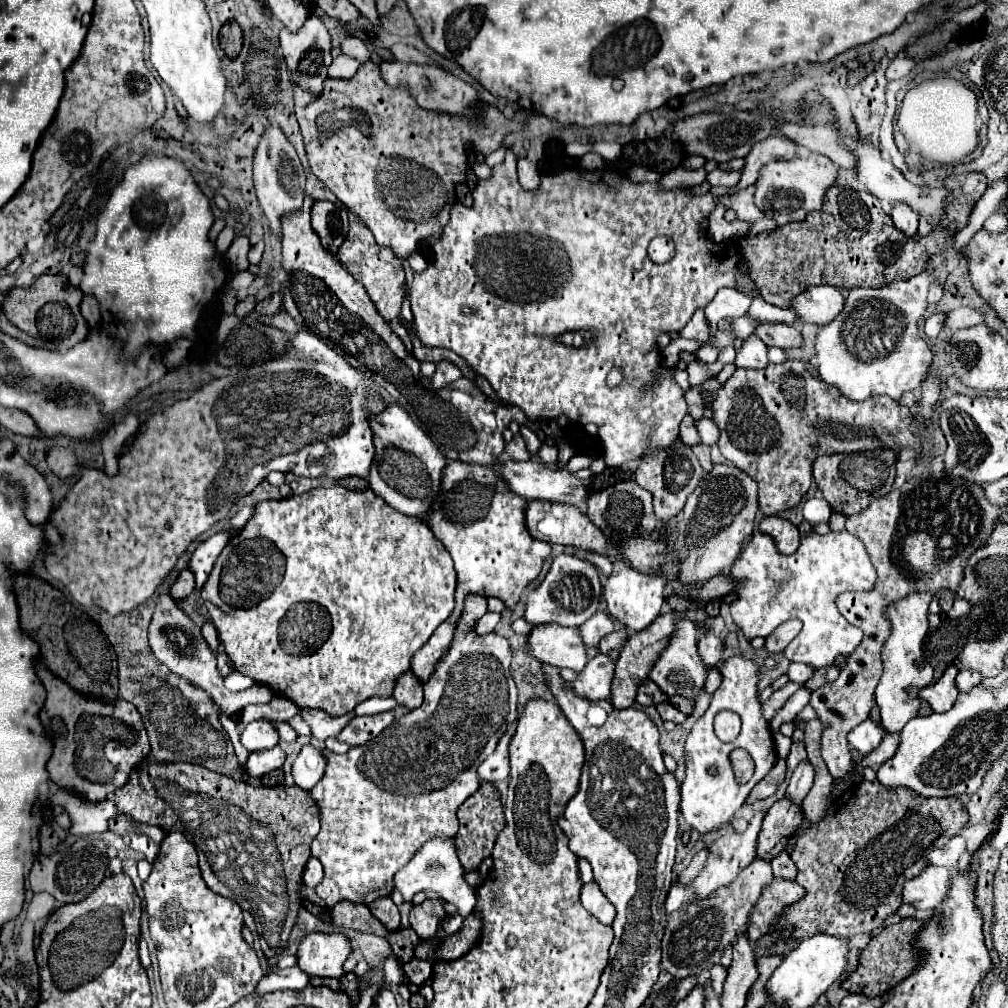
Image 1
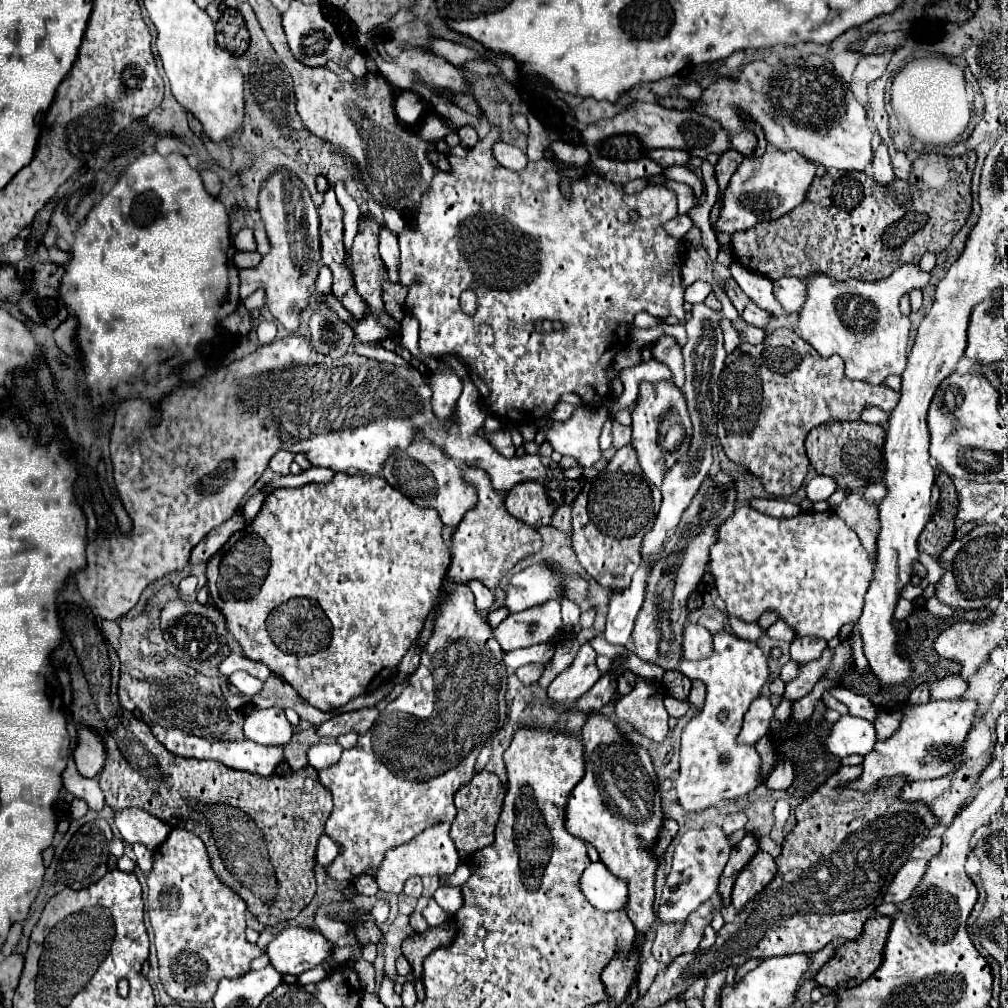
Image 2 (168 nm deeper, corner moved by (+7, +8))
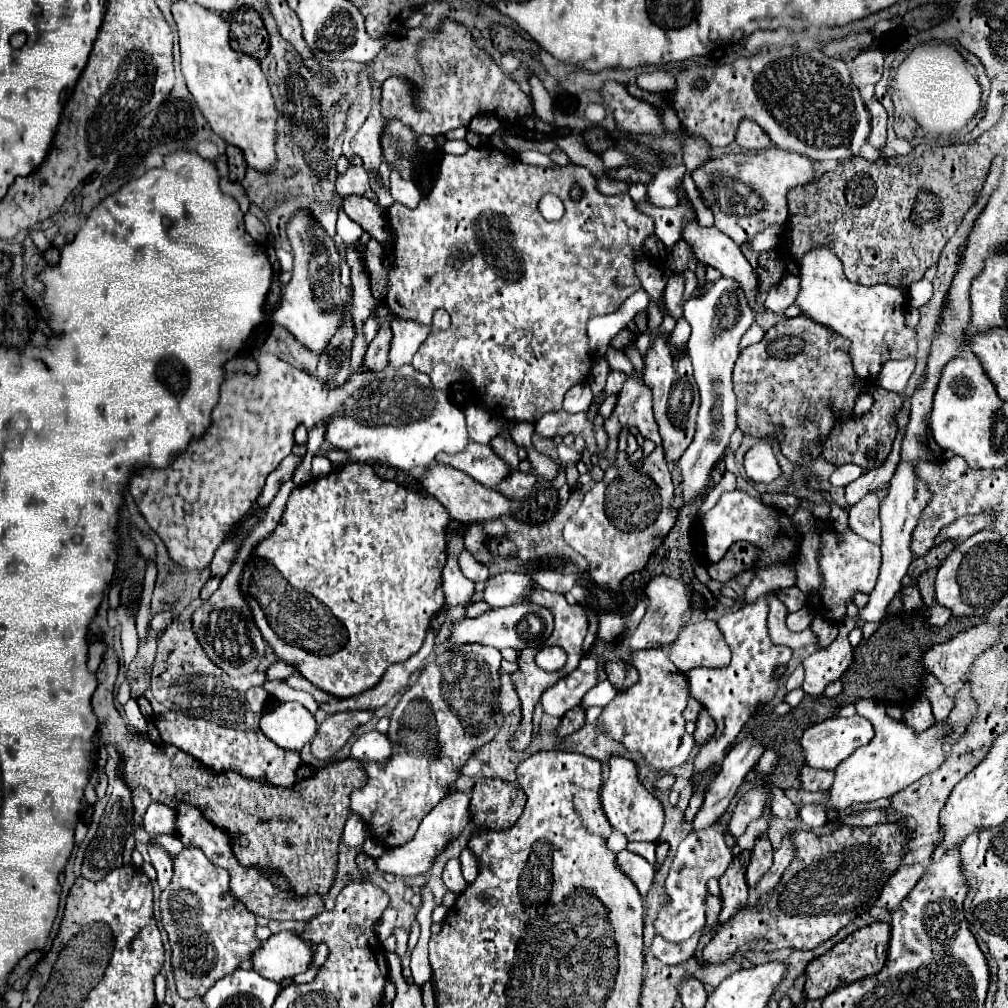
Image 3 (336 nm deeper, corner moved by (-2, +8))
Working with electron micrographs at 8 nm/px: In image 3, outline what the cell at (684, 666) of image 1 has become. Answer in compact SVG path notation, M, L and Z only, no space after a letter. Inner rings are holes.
M666 575L654 577L646 585L646 599L648 599L648 609L642 621L638 623L636 631L628 639L630 649L650 649L652 645L670 645L680 633L680 629L690 621L690 587L682 581L670 579Z

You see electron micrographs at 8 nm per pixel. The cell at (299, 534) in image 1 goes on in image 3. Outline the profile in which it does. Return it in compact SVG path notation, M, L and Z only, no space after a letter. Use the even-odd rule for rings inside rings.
M346 463L344 467L324 475L316 477L304 485L300 485L296 491L292 491L292 497L288 499L284 517L280 525L274 529L274 533L264 539L254 553L254 559L250 561L250 583L242 585L242 591L246 595L246 601L252 605L252 613L256 617L256 625L260 633L266 637L274 653L292 663L298 673L302 673L312 685L318 689L324 689L326 693L332 693L336 697L354 697L370 687L374 687L390 663L406 661L410 655L414 655L426 637L426 629L432 621L432 617L444 606L444 593L442 591L442 570L447 561L446 556L446 521L448 513L442 507L440 501L434 497L422 497L414 491L408 491L406 487L380 479L374 469L366 463Z

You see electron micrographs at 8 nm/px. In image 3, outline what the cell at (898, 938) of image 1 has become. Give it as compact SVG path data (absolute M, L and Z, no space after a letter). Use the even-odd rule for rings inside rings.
M872 923L860 927L840 943L836 943L828 953L816 957L806 967L806 983L804 983L804 997L806 999L824 999L838 987L854 983L862 977L878 973L886 963L886 947L890 939L890 925L886 923Z

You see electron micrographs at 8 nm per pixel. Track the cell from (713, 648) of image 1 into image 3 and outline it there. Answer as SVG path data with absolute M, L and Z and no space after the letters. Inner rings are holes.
M714 621L686 625L672 645L668 645L668 657L682 673L692 667L722 669L728 667L732 659L730 649L720 637L720 629L716 629Z

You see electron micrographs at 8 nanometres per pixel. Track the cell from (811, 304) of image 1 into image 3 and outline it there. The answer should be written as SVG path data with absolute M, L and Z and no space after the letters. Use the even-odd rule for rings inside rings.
M790 275L790 277L784 277L778 285L774 285L766 299L764 299L764 307L768 311L774 311L774 313L782 313L786 307L790 307L796 299L796 293L800 289L800 279Z

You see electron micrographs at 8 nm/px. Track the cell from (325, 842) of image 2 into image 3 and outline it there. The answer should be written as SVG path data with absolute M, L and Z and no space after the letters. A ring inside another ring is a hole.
M350 815L348 821L346 821L346 827L344 827L344 835L342 835L342 841L346 841L348 847L356 847L356 845L362 845L364 839L366 839L366 827L364 827L364 821L358 817L358 815Z

